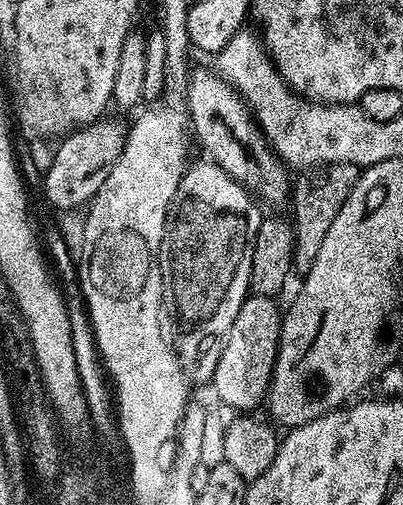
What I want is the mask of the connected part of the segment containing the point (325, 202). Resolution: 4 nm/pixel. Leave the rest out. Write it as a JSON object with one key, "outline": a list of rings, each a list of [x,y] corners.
{"outline":[[[330,162],[327,166],[321,166],[304,173],[299,183],[293,186],[293,202],[295,198],[295,218],[293,217],[293,229],[295,231],[295,253],[293,255],[293,270],[296,275],[305,276],[309,268],[313,268],[313,260],[317,260],[317,252],[321,248],[325,235],[329,233],[329,228],[333,224],[333,216],[341,212],[341,204],[353,192],[355,182],[361,173],[360,167],[348,162]]]}

